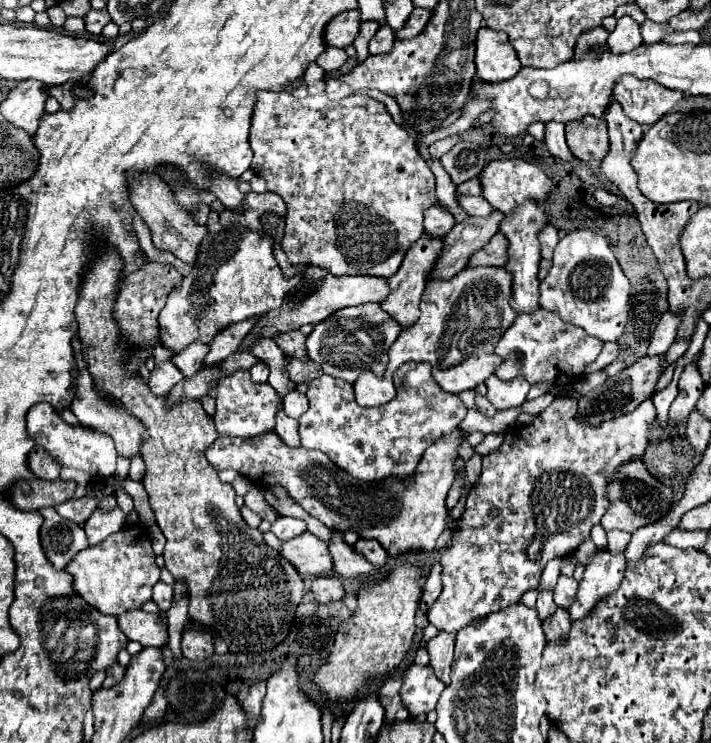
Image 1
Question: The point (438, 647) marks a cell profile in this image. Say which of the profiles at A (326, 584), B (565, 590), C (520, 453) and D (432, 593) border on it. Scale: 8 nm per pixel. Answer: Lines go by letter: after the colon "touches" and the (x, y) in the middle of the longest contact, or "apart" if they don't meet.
A: apart
B: apart
C: touches (447, 631)
D: apart

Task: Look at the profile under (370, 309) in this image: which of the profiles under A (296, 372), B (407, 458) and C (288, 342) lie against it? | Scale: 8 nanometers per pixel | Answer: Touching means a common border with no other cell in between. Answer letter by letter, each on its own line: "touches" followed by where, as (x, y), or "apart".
A: touches (316, 362)
B: touches (338, 377)
C: touches (305, 348)

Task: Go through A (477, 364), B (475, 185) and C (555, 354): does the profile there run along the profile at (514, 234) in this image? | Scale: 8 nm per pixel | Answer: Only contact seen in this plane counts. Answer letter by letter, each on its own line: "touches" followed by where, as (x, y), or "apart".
A: touches (511, 290)
B: apart
C: touches (528, 313)

